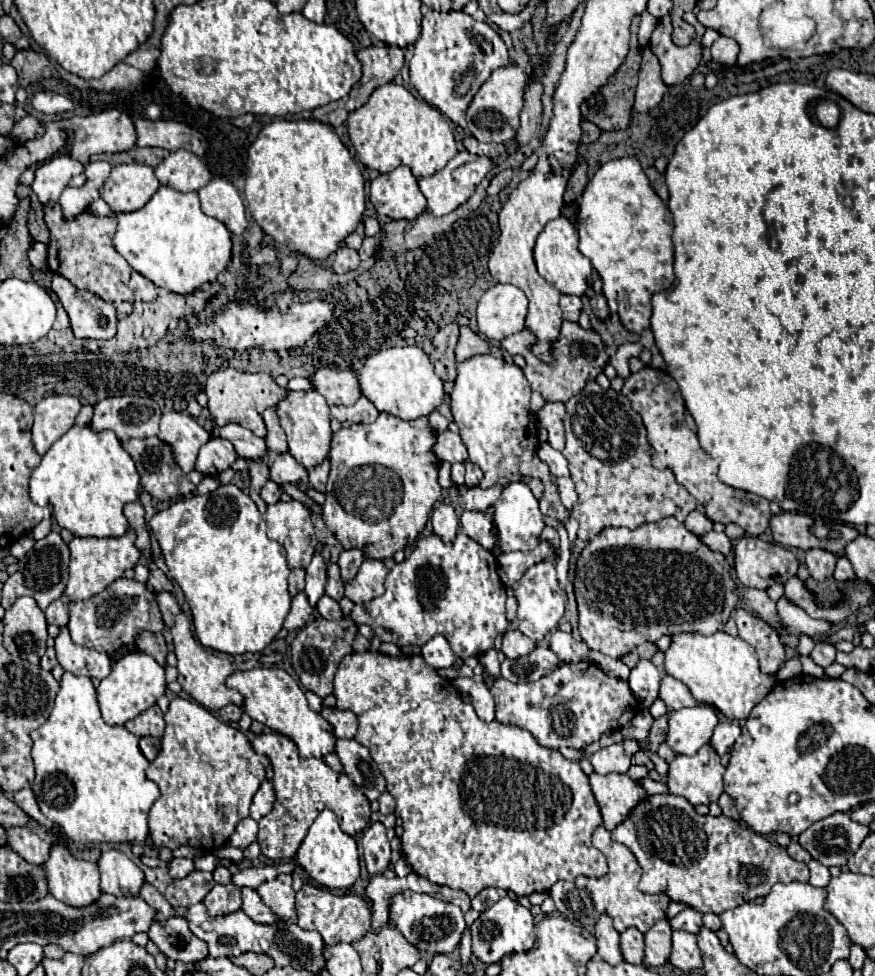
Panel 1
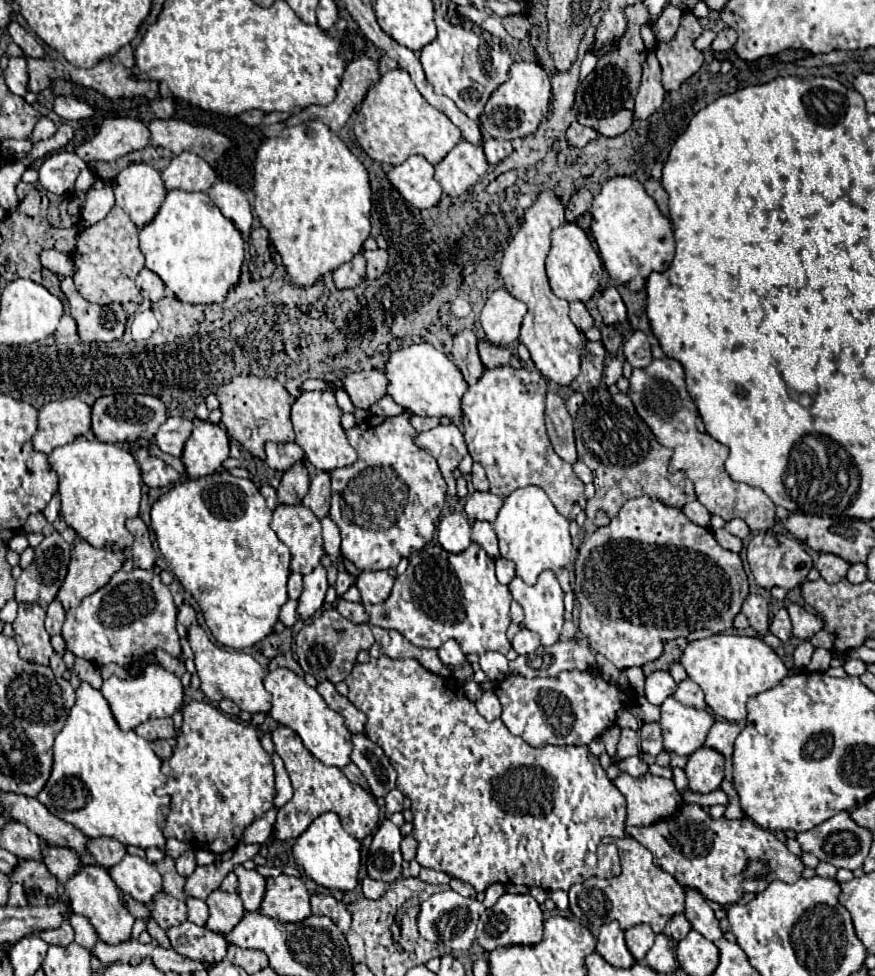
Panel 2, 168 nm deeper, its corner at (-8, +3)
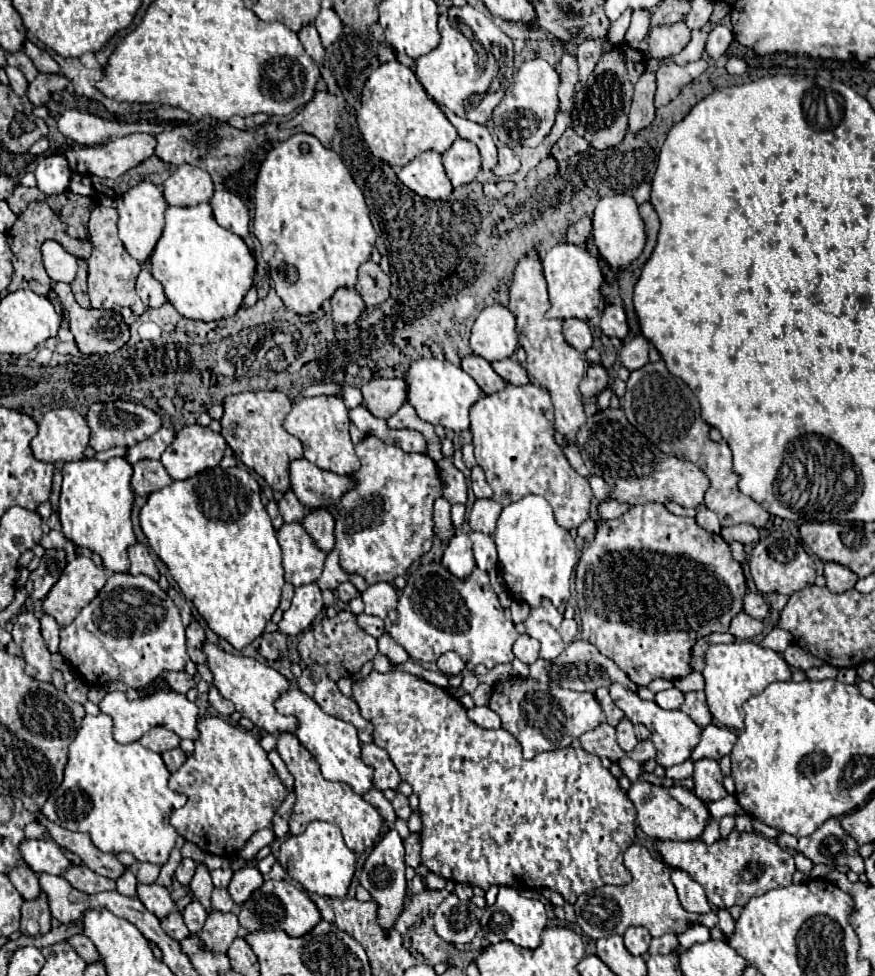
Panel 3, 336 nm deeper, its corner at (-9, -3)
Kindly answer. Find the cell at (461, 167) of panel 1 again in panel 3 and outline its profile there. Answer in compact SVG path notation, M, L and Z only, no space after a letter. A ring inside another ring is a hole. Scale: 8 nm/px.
M456 139L444 153L444 169L452 187L472 183L480 171L478 147L466 139Z

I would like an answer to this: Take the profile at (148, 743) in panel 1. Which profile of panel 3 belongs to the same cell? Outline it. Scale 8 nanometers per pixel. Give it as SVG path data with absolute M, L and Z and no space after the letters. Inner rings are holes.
M176 747L176 749L170 749L170 751L162 753L162 759L164 759L168 771L174 773L174 771L176 771L184 761L186 761L186 753L184 753L180 747Z

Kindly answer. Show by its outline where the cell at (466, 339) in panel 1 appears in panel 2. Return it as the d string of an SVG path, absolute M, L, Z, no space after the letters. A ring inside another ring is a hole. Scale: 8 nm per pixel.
M481 341L479 343L479 357L487 369L493 369L493 367L501 367L501 365L511 365L513 353L509 353L507 347L497 347L487 341Z

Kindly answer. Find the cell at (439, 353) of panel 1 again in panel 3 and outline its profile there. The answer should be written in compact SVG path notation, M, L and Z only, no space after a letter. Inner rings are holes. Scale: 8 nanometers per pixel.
M470 355L462 359L462 369L478 383L478 387L490 395L494 391L500 391L506 383L504 379L490 367L490 363L478 355Z

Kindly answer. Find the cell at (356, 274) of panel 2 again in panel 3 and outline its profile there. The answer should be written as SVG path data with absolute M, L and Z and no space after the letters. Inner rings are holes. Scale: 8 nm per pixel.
M348 287L336 289L336 293L330 301L332 301L332 317L338 325L354 323L366 307L360 293L356 289L348 289Z

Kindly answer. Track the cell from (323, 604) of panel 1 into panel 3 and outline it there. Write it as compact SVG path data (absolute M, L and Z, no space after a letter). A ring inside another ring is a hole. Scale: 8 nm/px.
M360 613L360 615L356 615L356 621L358 621L358 625L360 625L366 633L370 633L372 637L380 637L380 635L384 633L384 621L378 619L378 617L374 617L374 615Z

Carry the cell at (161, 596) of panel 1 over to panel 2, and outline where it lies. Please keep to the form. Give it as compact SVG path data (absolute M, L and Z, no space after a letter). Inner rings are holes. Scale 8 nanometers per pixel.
M183 605L179 609L179 615L177 615L177 623L179 623L179 629L189 629L191 623L195 623L195 609L191 605Z

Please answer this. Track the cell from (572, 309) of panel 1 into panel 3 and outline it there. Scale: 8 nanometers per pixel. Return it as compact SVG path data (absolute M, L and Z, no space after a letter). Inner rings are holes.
M576 317L566 319L564 321L564 337L580 353L584 353L588 347L592 347L592 333L584 319L576 319Z

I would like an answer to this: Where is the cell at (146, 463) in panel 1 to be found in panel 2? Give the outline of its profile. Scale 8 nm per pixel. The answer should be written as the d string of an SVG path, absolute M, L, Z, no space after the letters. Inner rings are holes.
M141 439L137 441L137 451L133 453L133 457L137 459L137 463L141 467L141 481L147 487L171 487L171 485L179 483L181 475L171 465L161 461L159 457L149 455L149 451Z

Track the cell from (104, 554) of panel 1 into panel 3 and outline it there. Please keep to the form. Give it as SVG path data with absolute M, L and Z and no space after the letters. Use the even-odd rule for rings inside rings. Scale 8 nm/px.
M90 557L72 559L50 595L42 601L44 613L52 615L60 627L74 621L78 611L88 605L106 585L106 569L98 567Z

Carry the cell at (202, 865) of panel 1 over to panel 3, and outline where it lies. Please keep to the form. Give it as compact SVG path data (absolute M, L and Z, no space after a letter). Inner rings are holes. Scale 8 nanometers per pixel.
M244 867L244 869L238 869L238 871L234 873L234 877L232 877L230 885L228 885L228 891L230 891L234 903L236 903L238 907L242 907L242 905L250 899L250 895L252 895L258 887L262 887L262 883L264 883L264 877L262 877L262 873L260 873L258 869L254 869L254 867Z

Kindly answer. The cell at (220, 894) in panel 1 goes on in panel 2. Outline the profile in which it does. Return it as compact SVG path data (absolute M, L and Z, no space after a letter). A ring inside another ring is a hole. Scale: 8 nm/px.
M221 889L213 891L207 897L207 905L209 905L209 919L207 919L205 927L219 935L229 933L241 921L243 913L245 913L239 895L225 893Z

